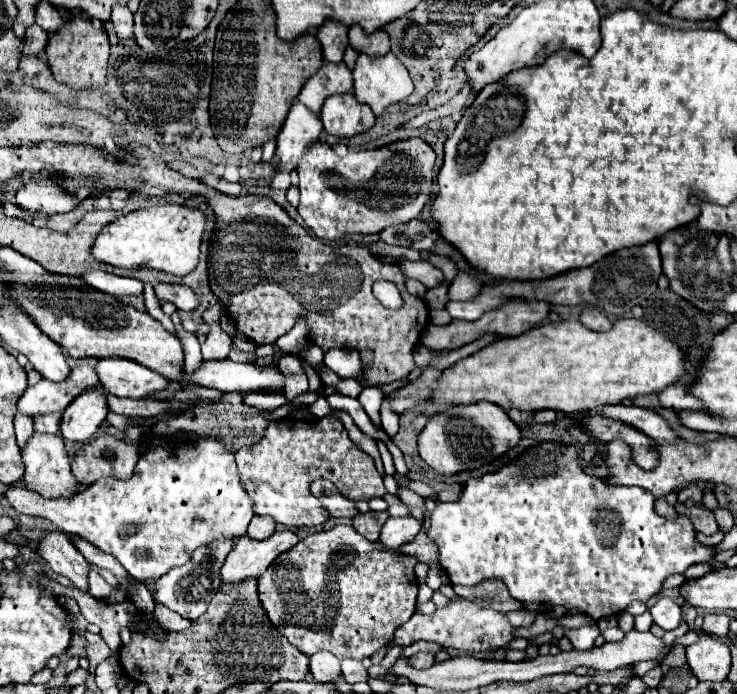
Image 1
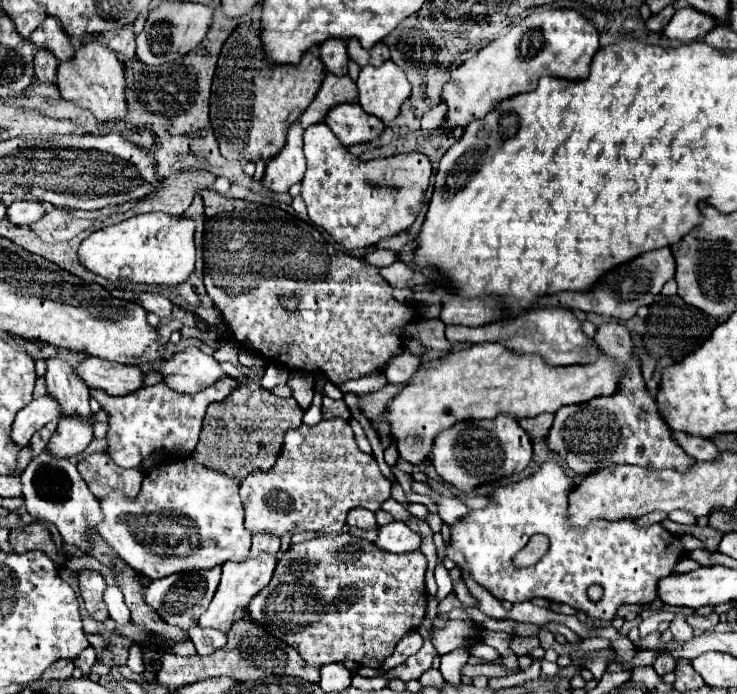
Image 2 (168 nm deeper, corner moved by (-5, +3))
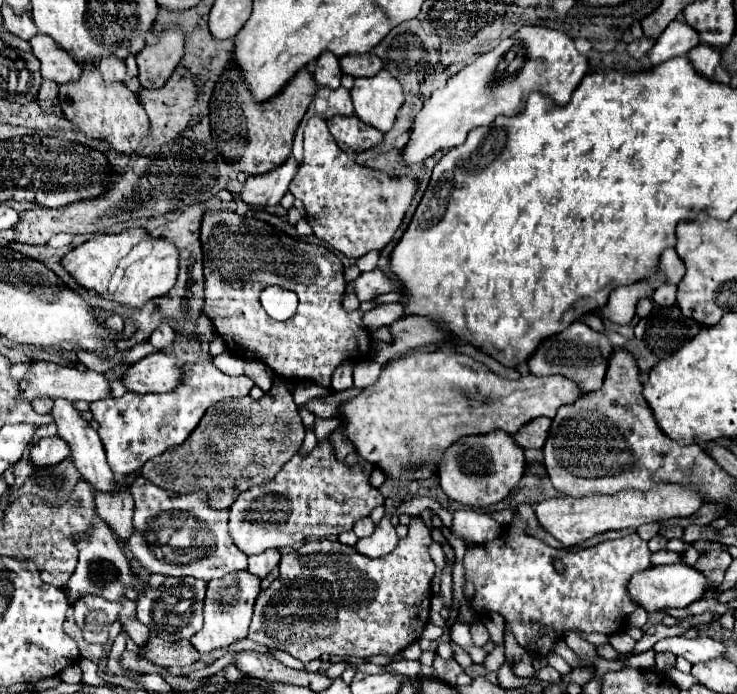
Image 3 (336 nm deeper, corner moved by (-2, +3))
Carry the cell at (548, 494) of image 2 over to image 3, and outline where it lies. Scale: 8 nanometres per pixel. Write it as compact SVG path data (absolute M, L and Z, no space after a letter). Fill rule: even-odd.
M514 512L510 526L492 542L474 544L468 548L464 556L464 568L468 580L476 586L476 594L470 600L470 606L476 612L498 612L506 618L506 630L510 630L518 644L534 654L548 654L558 638L564 636L566 630L582 630L582 632L602 632L612 636L626 626L626 616L638 608L628 592L628 582L634 574L652 568L650 560L652 552L648 542L642 540L636 532L632 536L624 536L620 540L600 542L588 550L556 550L528 534L528 522ZM560 558L566 566L564 574L558 574L552 566L552 560Z

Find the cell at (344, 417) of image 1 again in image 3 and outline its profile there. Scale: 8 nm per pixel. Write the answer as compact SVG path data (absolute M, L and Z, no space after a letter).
M410 516L408 536L382 558L366 558L354 546L346 546L340 540L306 542L302 548L282 556L278 578L256 598L248 638L272 650L284 650L304 664L318 660L322 654L370 658L378 654L392 656L404 650L420 638L430 616L430 582L436 568L428 554L430 542L430 530L420 516Z

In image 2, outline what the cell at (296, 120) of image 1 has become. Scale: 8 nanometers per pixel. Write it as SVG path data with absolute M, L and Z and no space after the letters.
M295 122L289 128L285 148L267 162L263 186L271 192L287 192L293 184L303 180L305 174L305 156L303 156L303 128Z

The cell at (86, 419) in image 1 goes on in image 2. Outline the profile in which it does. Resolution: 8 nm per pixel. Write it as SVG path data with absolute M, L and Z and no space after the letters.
M61 418L57 430L53 432L53 438L47 444L47 450L49 454L57 454L57 458L73 458L81 454L91 440L93 440L93 418L91 422L85 422L83 418Z

